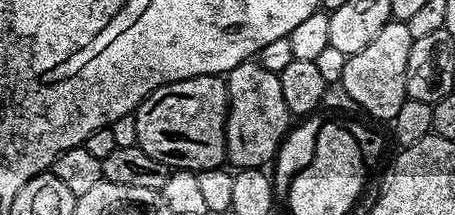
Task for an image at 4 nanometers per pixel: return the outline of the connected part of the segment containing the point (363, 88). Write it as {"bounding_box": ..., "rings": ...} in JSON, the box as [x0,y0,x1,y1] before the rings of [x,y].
{"bounding_box":[340,19,412,122],"rings":[[[391,19],[378,30],[370,46],[362,46],[358,54],[348,57],[340,83],[354,98],[361,113],[369,112],[376,120],[391,122],[398,110],[402,110],[402,102],[406,99],[406,58],[410,58],[412,41],[407,23]]]}

